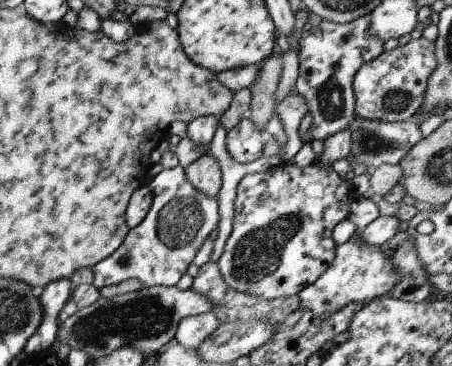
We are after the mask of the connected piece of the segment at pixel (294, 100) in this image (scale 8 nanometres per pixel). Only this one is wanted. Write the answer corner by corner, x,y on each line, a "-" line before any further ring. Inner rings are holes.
287,95
281,102
278,102
273,109
273,113
281,121
282,129
287,137
284,147
282,162
291,162
293,155
300,149
303,143
298,137
298,125
300,119
308,111
305,99
300,95

